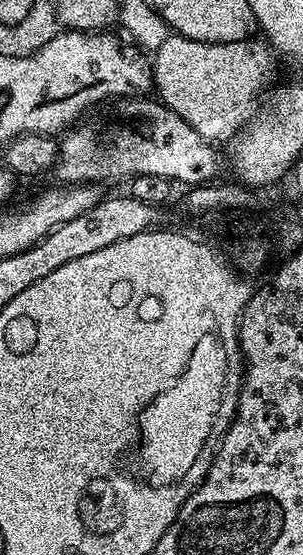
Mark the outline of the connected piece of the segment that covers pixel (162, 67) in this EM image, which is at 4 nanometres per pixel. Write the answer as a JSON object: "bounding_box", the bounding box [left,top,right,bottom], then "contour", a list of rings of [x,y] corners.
{"bounding_box":[152,33,276,139],"contour":[[[171,33],[152,58],[152,82],[162,105],[196,124],[207,139],[229,139],[255,117],[258,93],[274,74],[276,55],[265,41],[251,36],[239,42],[208,44]]]}

